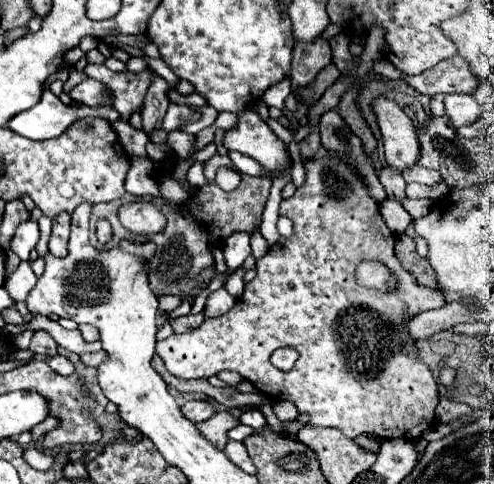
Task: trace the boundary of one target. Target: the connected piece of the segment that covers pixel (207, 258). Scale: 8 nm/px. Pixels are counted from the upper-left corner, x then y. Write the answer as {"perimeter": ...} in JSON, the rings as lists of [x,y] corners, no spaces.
{"perimeter":[[[214,154],[210,160],[204,162],[204,176],[208,184],[204,184],[202,188],[196,188],[196,192],[190,194],[190,200],[184,204],[176,204],[174,200],[166,200],[162,196],[144,198],[156,204],[168,218],[166,228],[148,238],[156,244],[156,254],[148,260],[148,266],[146,266],[148,284],[156,298],[172,294],[172,296],[178,296],[180,300],[192,302],[192,298],[200,292],[200,282],[198,282],[200,272],[212,266],[212,248],[214,246],[222,248],[224,240],[232,236],[234,232],[252,234],[254,230],[258,230],[262,222],[262,212],[270,194],[272,182],[268,182],[268,178],[254,178],[254,176],[240,174],[242,178],[240,186],[232,192],[224,192],[222,188],[214,184],[214,176],[220,166],[228,166],[234,170],[234,164],[228,156]]]}

